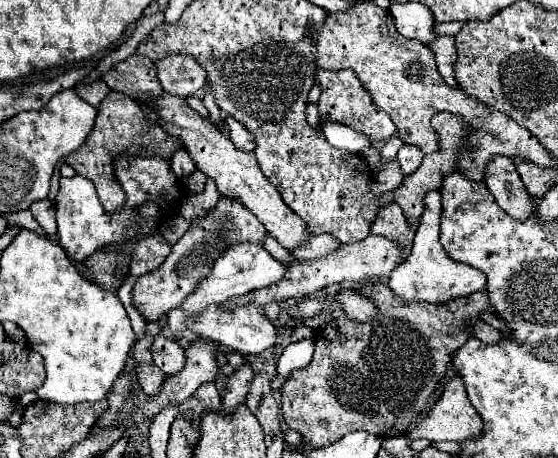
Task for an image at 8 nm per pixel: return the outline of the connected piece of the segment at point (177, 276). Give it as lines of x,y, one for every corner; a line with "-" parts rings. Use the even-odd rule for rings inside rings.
221,197
215,209
211,209
207,217
195,221
189,227
187,235
183,235
173,245
169,257
163,261
163,265
157,271
151,271
137,279
131,291
133,307
143,315
145,323
161,323
161,321
165,323
169,311
179,307
179,303
183,303
183,299
197,287
199,279
203,279
203,275
211,271
211,263
215,263
215,255
219,255
219,251
223,251
227,243
235,243
239,239
251,239
253,243
261,243
265,233
267,231
263,223
255,215
251,215
251,211
247,211
239,201

